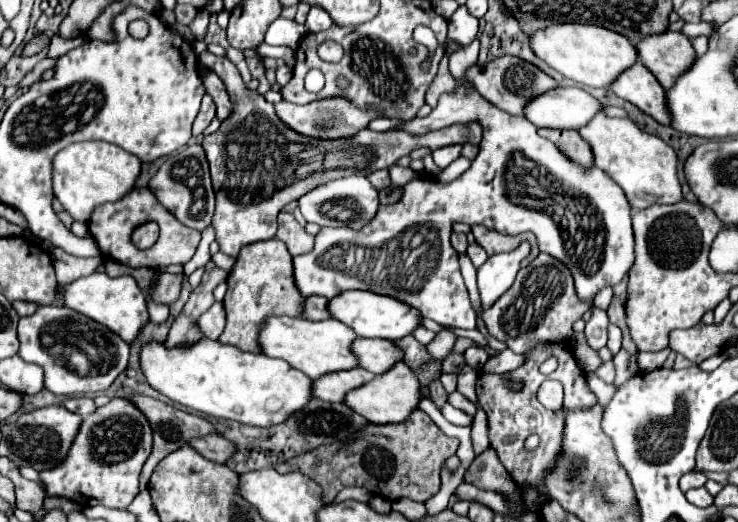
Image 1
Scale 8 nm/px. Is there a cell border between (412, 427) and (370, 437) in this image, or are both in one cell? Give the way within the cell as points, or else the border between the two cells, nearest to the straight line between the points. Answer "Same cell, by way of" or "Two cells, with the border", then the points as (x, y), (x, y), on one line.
Same cell, by way of (406, 437), (382, 442)

